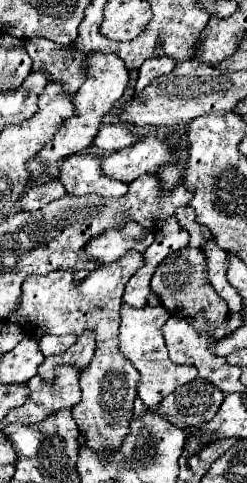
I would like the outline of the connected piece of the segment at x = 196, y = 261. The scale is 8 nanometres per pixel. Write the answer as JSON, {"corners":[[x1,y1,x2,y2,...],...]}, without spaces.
{"corners":[[179,249,177,253,171,253,161,265,157,267,153,279,151,279,151,291,161,299,163,307,173,315,181,319,195,317,197,313,205,313,205,319,209,327,217,327,225,323,225,317,229,317,229,309,225,301,215,293,215,289,207,281,205,273,205,253,201,249]]}

